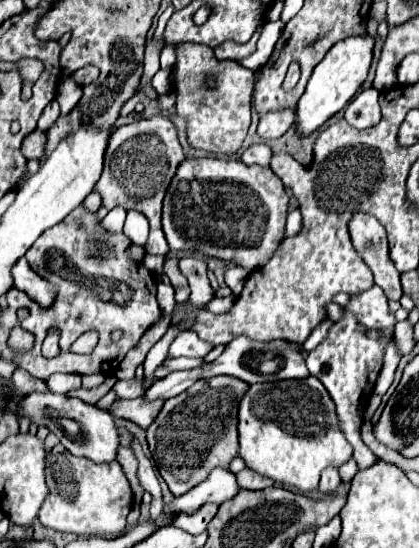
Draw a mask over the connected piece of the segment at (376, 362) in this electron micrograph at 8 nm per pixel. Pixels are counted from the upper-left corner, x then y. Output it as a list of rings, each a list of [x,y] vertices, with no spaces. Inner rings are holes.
[[[373,285],[359,295],[351,295],[349,303],[343,307],[343,317],[329,327],[327,337],[307,355],[309,373],[325,385],[329,397],[335,401],[339,425],[343,425],[343,435],[347,435],[347,441],[353,447],[353,459],[359,469],[367,469],[375,461],[373,451],[359,437],[359,427],[363,423],[365,405],[373,395],[373,385],[383,367],[383,353],[393,337],[395,323],[397,319],[389,311],[383,289]],[[365,331],[381,331],[381,335],[377,339],[369,339]]]

